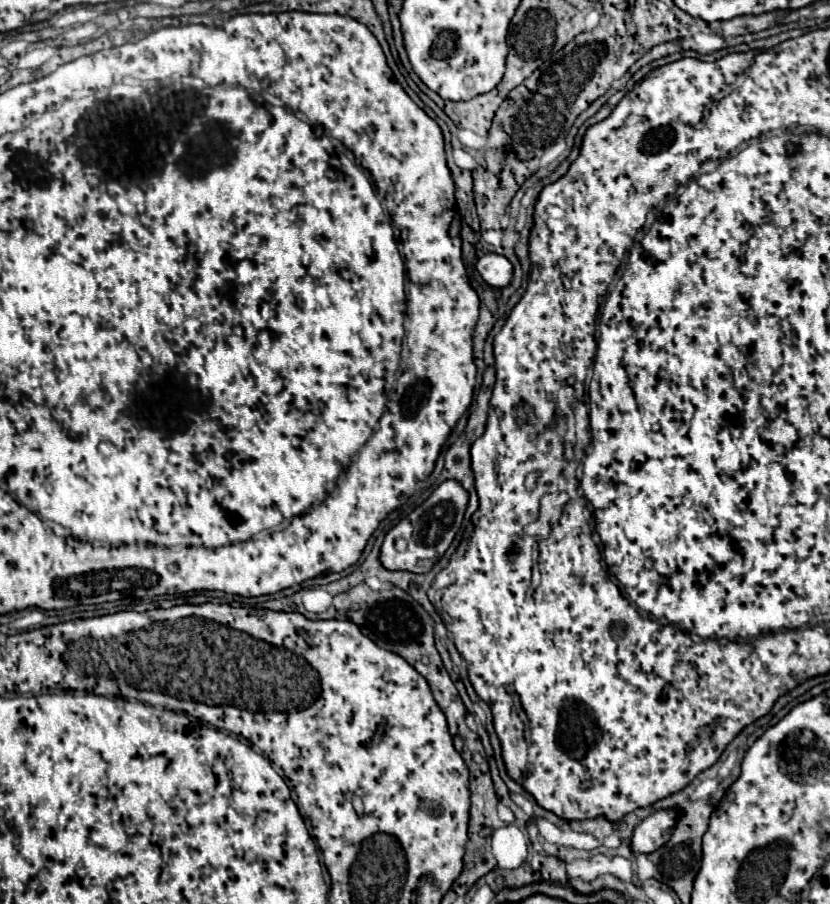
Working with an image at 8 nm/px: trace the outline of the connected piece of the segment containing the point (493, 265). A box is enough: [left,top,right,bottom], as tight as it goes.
[476,254,512,288]

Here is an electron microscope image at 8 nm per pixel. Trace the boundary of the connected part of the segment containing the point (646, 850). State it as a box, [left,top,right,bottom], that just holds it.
[630,810,678,856]

